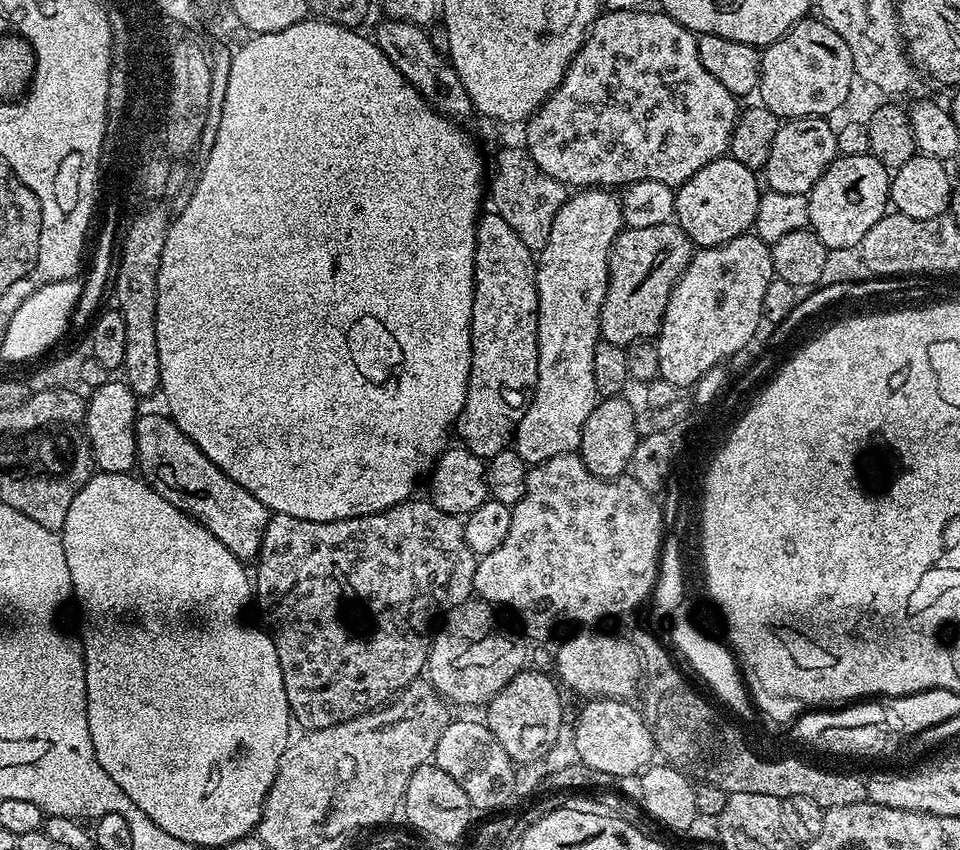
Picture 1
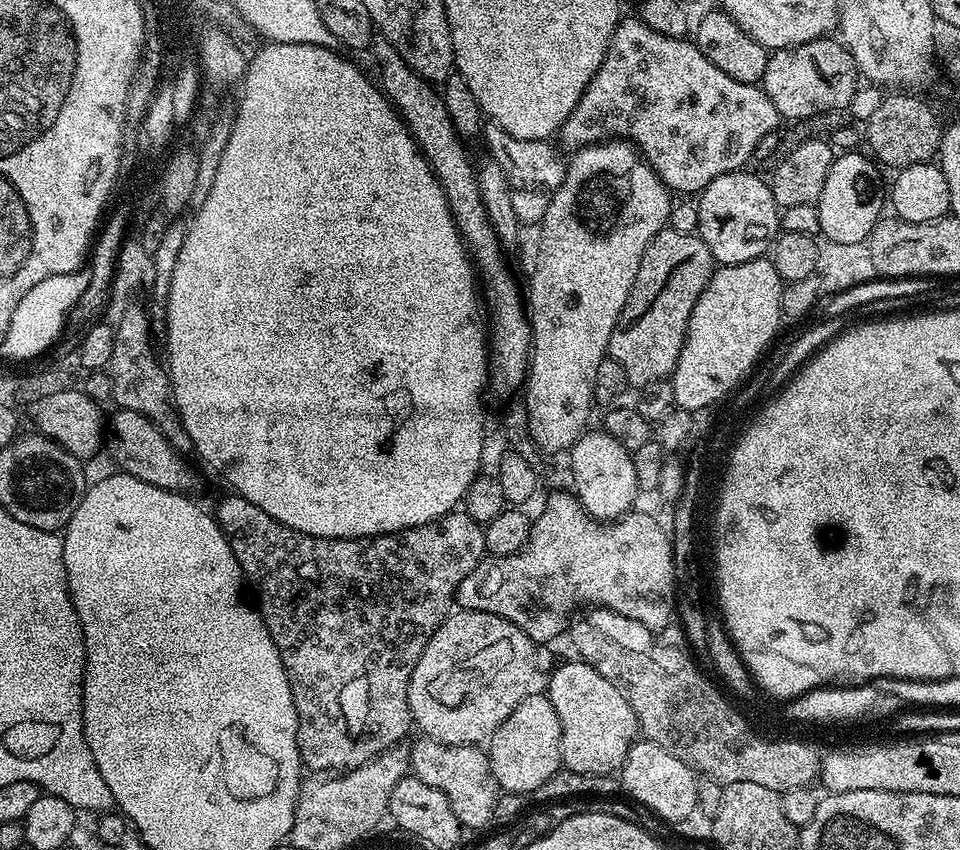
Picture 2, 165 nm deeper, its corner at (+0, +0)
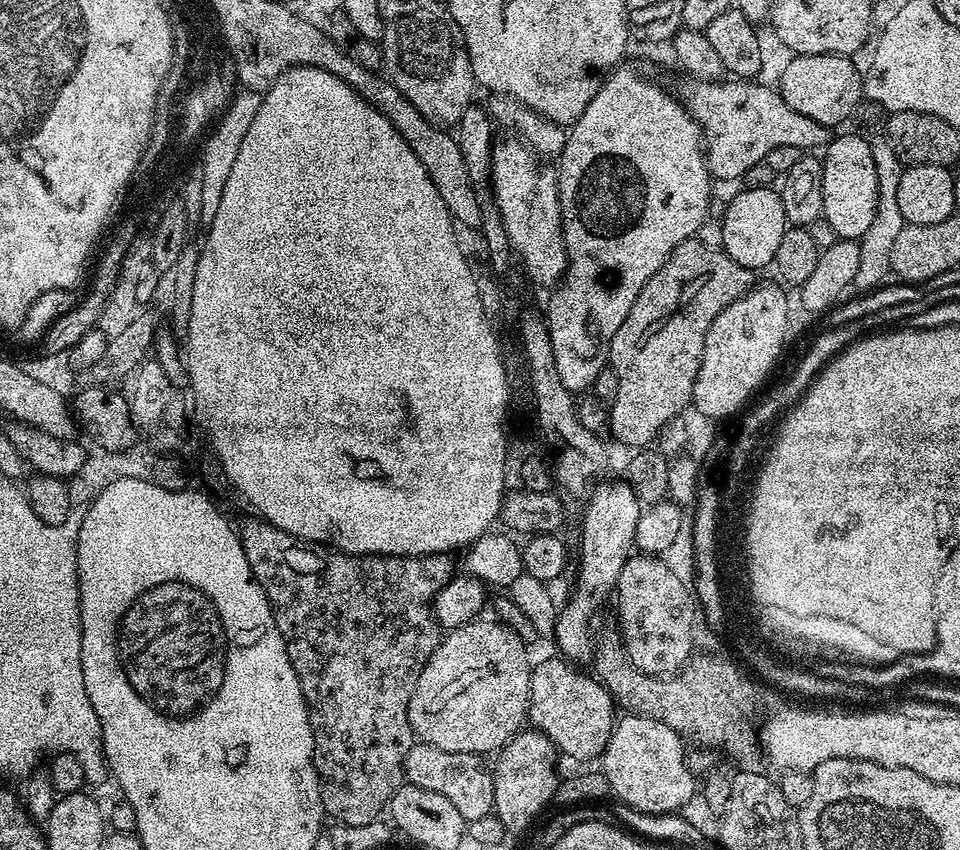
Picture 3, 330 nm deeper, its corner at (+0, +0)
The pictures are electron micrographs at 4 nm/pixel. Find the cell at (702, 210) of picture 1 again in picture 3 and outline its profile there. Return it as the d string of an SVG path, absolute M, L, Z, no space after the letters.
M748 188L740 192L728 204L724 216L720 220L722 226L723 252L738 266L746 266L753 270L764 268L775 261L778 245L782 242L782 234L786 227L784 207L780 201L779 191L768 188Z

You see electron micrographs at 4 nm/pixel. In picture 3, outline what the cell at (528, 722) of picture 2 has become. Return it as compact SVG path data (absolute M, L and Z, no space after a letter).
M521 730L500 749L495 757L492 781L494 782L494 814L509 832L520 832L532 819L541 815L532 806L532 800L545 800L553 803L558 775L556 776L556 745L539 730Z

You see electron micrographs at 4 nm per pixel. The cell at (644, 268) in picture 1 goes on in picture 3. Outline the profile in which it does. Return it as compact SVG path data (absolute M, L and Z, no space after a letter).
M693 238L678 245L670 254L670 258L666 258L663 266L650 278L650 282L646 282L646 286L642 286L642 294L638 294L634 306L630 306L630 314L626 314L622 326L618 326L618 334L614 334L614 338L610 342L610 354L608 355L610 367L618 374L618 398L614 398L610 405L610 432L612 430L622 443L629 444L629 449L639 450L651 445L659 437L666 422L677 419L681 415L680 411L692 404L694 382L698 378L702 350L706 346L706 330L710 330L710 322L714 322L714 318L718 318L718 314L722 314L722 310L726 310L726 306L730 306L730 302L742 298L754 287L752 276L754 276L753 269L738 266L738 262L734 262L734 258L727 256L723 250L710 250L710 246L702 246L700 240Z

